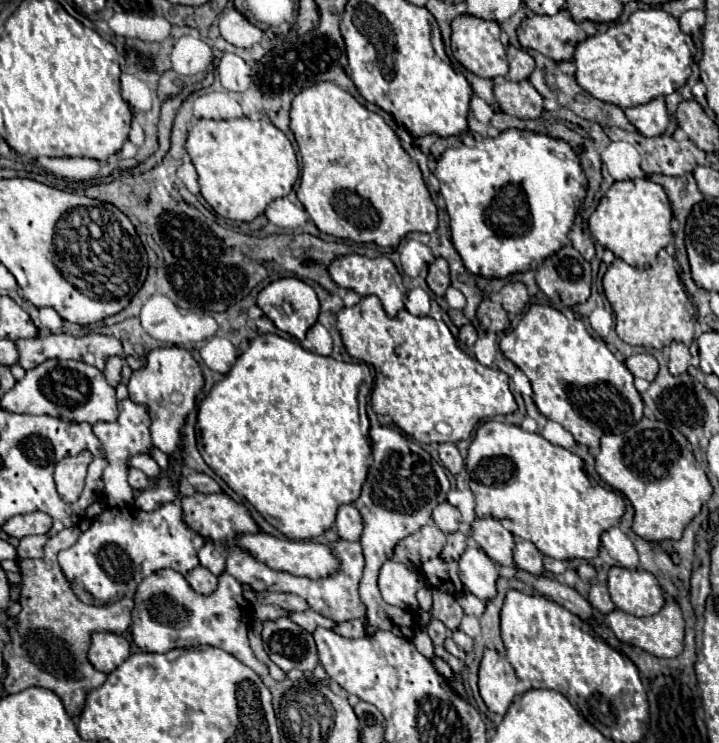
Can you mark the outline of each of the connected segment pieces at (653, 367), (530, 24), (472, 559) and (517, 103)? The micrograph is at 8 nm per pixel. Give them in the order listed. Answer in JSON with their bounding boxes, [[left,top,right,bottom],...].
[[624,352,658,382],[518,10,586,62],[458,544,498,602],[494,78,544,118]]

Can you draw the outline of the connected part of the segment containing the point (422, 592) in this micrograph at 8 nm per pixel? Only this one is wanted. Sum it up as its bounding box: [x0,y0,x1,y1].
[416,585,432,610]

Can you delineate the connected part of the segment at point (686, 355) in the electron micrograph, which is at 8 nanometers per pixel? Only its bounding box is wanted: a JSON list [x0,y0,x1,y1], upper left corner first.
[670,342,690,376]

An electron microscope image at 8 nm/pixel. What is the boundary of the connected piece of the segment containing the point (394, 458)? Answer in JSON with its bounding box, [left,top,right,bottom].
[354,424,450,640]

